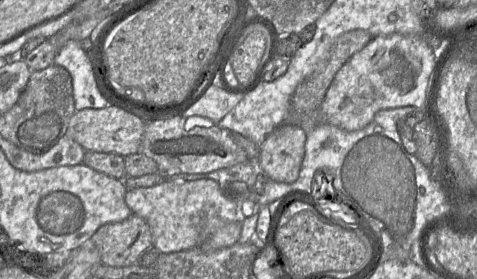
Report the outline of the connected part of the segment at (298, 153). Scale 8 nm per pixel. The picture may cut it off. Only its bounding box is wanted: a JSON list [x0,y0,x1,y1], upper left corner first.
[257,124,306,182]

